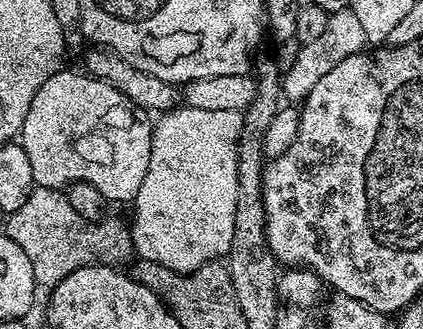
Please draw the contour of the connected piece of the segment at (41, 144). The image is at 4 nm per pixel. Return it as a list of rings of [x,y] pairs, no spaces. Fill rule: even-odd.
[[[83,71],[67,72],[54,73],[49,79],[45,79],[45,83],[41,83],[41,91],[33,95],[33,103],[29,103],[29,115],[25,115],[21,144],[25,155],[29,155],[36,186],[62,190],[74,181],[84,181],[97,187],[97,191],[101,191],[108,203],[134,202],[141,187],[141,179],[145,179],[145,170],[149,167],[152,122],[147,122],[143,118],[146,116],[135,104],[109,82],[101,81]]]

